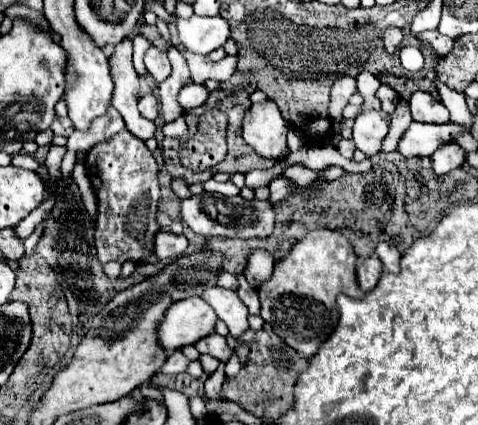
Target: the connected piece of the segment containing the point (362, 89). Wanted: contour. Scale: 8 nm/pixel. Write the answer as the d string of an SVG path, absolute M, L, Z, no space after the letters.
M363 71L363 73L357 75L357 89L365 99L363 109L379 109L381 111L381 105L379 105L377 97L375 97L375 91L379 89L379 85L381 85L381 81L371 73Z

